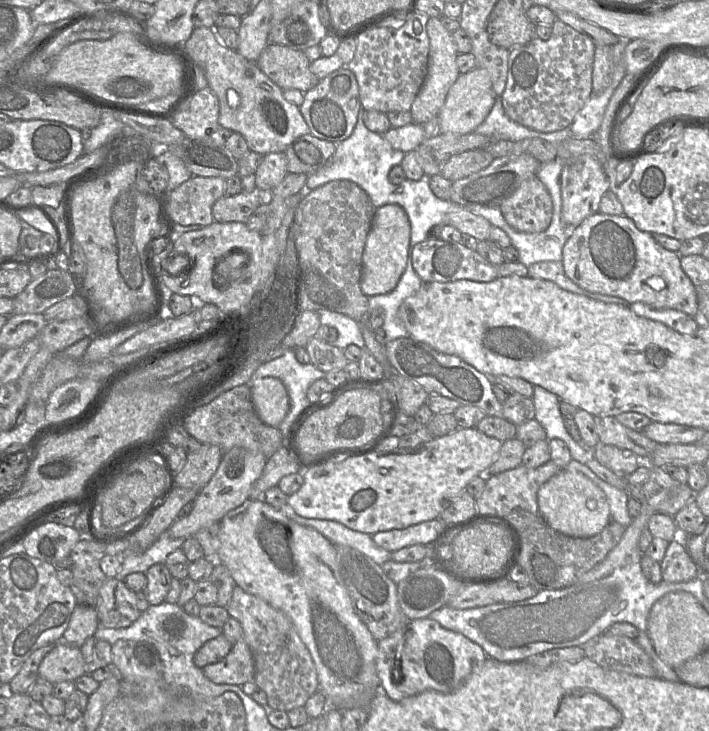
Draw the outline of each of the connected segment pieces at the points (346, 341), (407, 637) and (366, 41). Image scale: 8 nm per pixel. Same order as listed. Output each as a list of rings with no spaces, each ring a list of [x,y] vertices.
[[[329,310],[316,311],[319,314],[322,326],[335,328],[338,331],[338,338],[334,343],[335,347],[344,350],[349,345],[356,345],[365,348],[364,338],[360,324],[352,318]]]
[[[426,617],[411,620],[407,627],[378,641],[376,668],[387,696],[400,701],[428,690],[456,691],[467,681],[473,669],[487,658],[480,645]]]
[[[417,10],[404,21],[392,20],[376,28],[362,33],[357,38],[355,55],[347,67],[350,69],[358,83],[361,106],[365,111],[376,110],[385,114],[391,111],[410,111],[413,101],[421,89],[427,74],[429,57],[429,37],[427,33],[427,22],[430,16]]]

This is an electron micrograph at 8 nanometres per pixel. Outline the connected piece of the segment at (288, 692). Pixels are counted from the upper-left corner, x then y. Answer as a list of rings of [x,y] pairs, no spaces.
[[[238,585],[233,590],[226,610],[229,616],[238,620],[242,625],[243,637],[251,650],[255,663],[254,681],[258,688],[266,692],[268,709],[288,712],[294,708],[305,706],[308,699],[319,690],[318,676],[312,656],[288,616],[263,599],[247,593]]]

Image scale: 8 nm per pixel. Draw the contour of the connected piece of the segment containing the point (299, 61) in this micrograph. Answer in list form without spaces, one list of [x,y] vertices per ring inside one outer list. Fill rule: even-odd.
[[[269,43],[257,60],[258,67],[282,90],[297,89],[306,93],[320,81],[311,72],[311,61],[304,51],[293,49],[289,46]]]

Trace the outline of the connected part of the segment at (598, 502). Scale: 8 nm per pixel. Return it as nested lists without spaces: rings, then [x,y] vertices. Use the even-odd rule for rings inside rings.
[[[562,469],[538,490],[539,514],[555,531],[574,538],[589,538],[600,533],[611,521],[605,493],[582,473]]]

